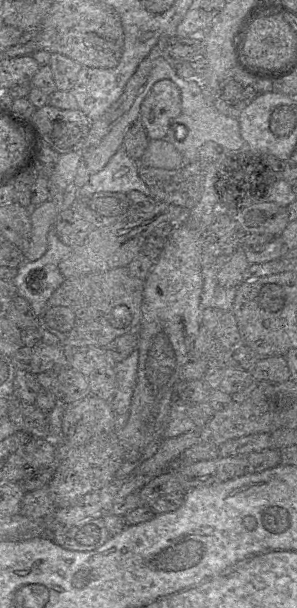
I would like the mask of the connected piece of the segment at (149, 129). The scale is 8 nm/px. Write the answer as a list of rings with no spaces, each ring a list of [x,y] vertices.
[[[170,80],[157,81],[142,102],[139,122],[144,127],[149,140],[165,139],[167,131],[181,113],[181,94]]]

